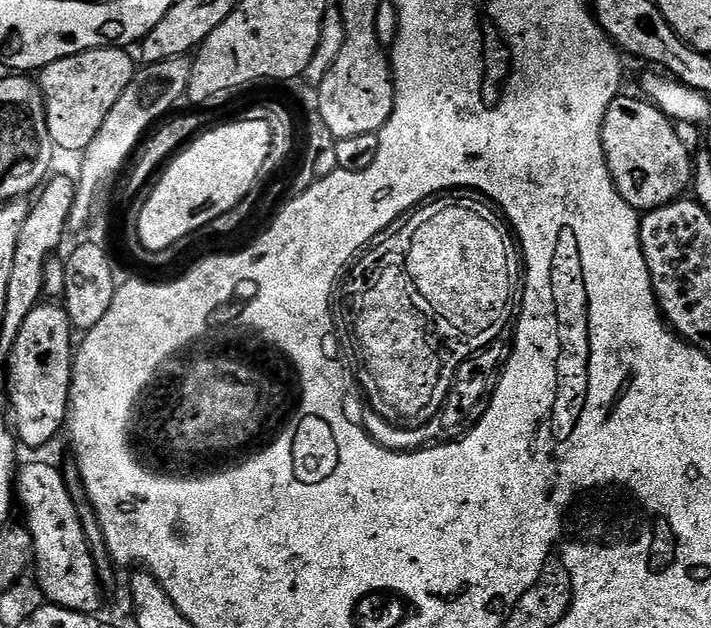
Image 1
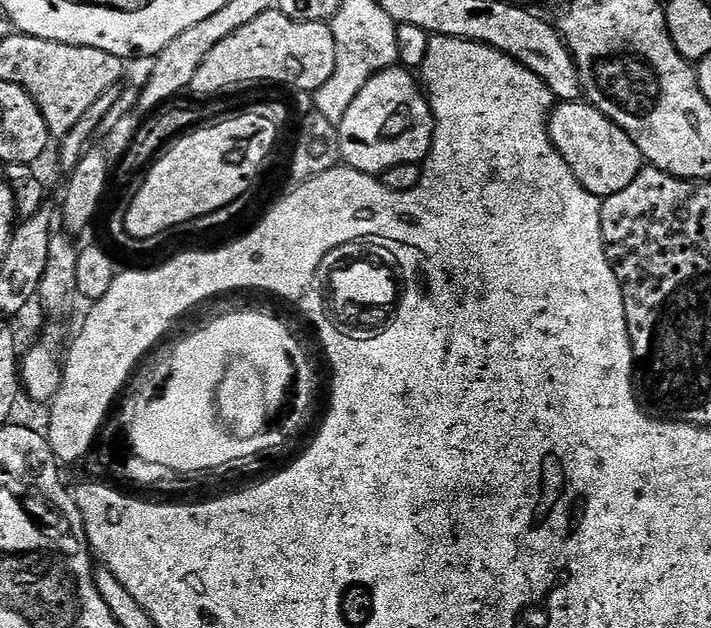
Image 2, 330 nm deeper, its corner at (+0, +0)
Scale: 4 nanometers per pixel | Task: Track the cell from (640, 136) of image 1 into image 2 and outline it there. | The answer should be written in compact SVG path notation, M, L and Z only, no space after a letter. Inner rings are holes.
M587 102L557 103L551 109L548 129L556 149L562 154L562 158L566 158L566 166L570 166L570 170L574 170L574 178L578 178L578 182L582 182L582 186L595 196L603 198L618 194L618 190L626 190L626 186L630 186L630 182L634 182L634 178L638 178L638 174L646 166L644 155L638 150L638 146L630 138L630 134L626 134L626 130L622 130L614 121L606 118L606 114L602 114L594 104Z

